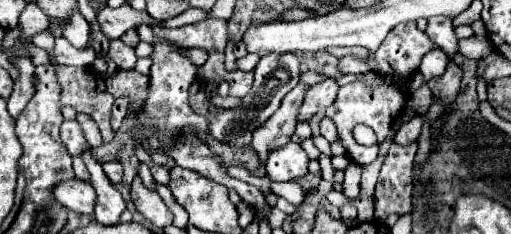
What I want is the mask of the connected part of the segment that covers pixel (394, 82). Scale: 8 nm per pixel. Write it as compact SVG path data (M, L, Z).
M406 22L406 24L398 24L396 28L392 28L388 32L388 36L384 38L384 42L380 44L380 48L376 52L370 52L370 56L366 60L358 60L354 56L344 56L340 58L340 72L342 74L348 74L348 72L378 72L378 78L374 82L374 86L364 86L362 82L352 82L352 84L346 84L338 90L338 96L334 100L334 104L330 108L326 108L326 116L334 120L336 128L338 128L338 136L348 152L348 156L358 162L360 166L362 164L370 164L376 160L378 156L378 144L374 146L360 146L354 136L352 136L352 130L356 124L366 124L370 126L376 136L378 136L378 142L382 142L386 136L388 136L388 128L390 124L402 114L404 106L406 106L406 92L408 92L408 80L410 76L418 70L420 66L420 60L422 56L432 50L436 44L432 40L428 40L428 36L424 32L418 30L416 22Z

